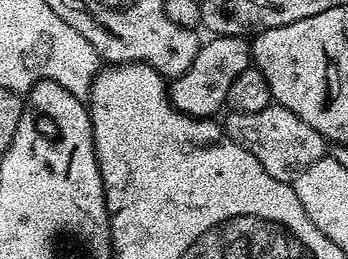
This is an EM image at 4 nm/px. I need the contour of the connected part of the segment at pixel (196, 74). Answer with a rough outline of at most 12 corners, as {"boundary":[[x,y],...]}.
{"boundary":[[209,36],[170,85],[183,112],[205,119],[226,105],[254,61],[244,37]]}

